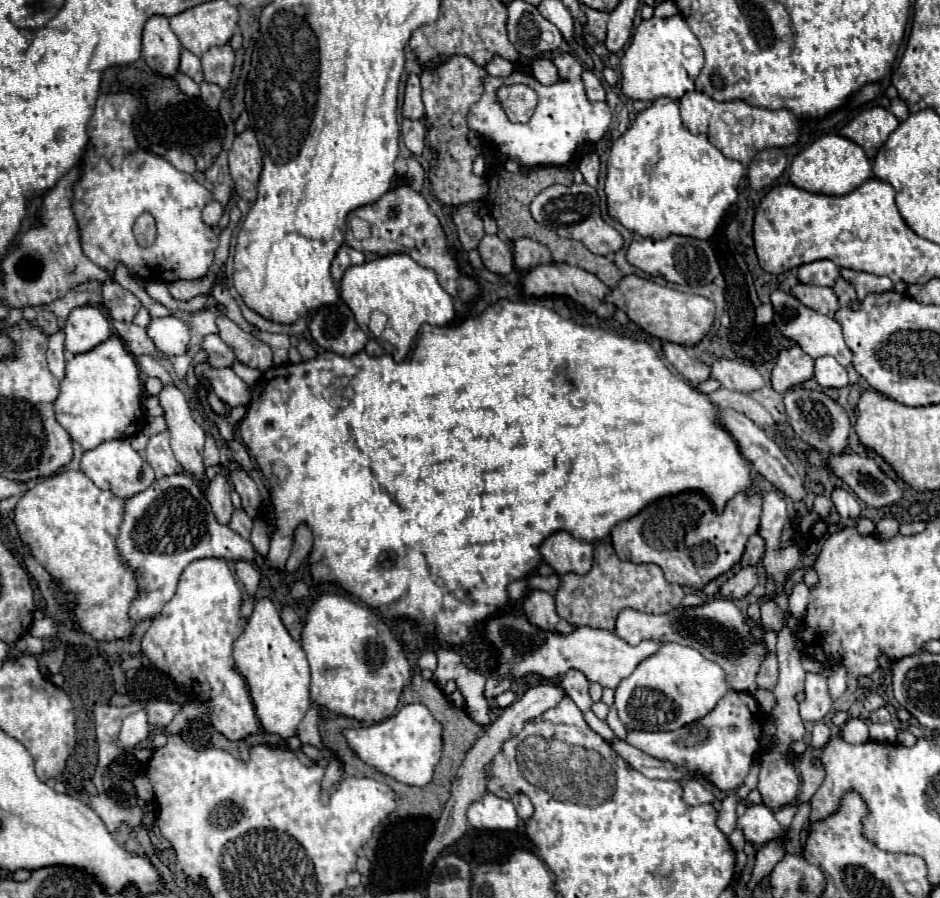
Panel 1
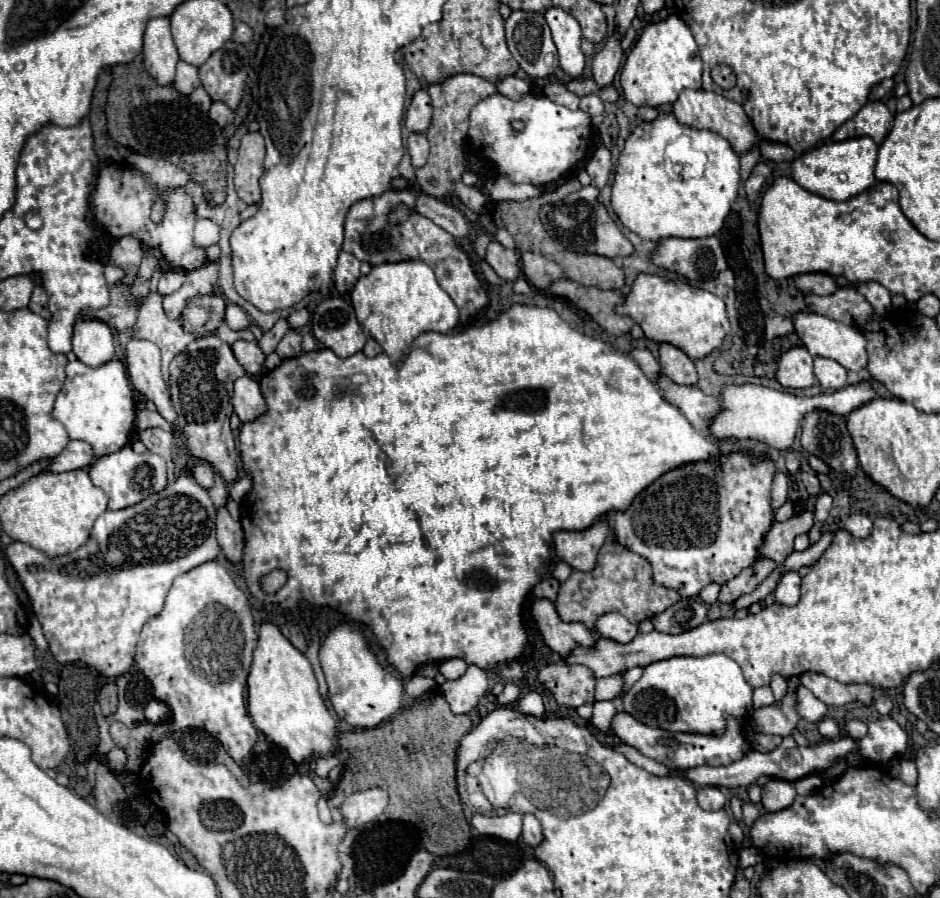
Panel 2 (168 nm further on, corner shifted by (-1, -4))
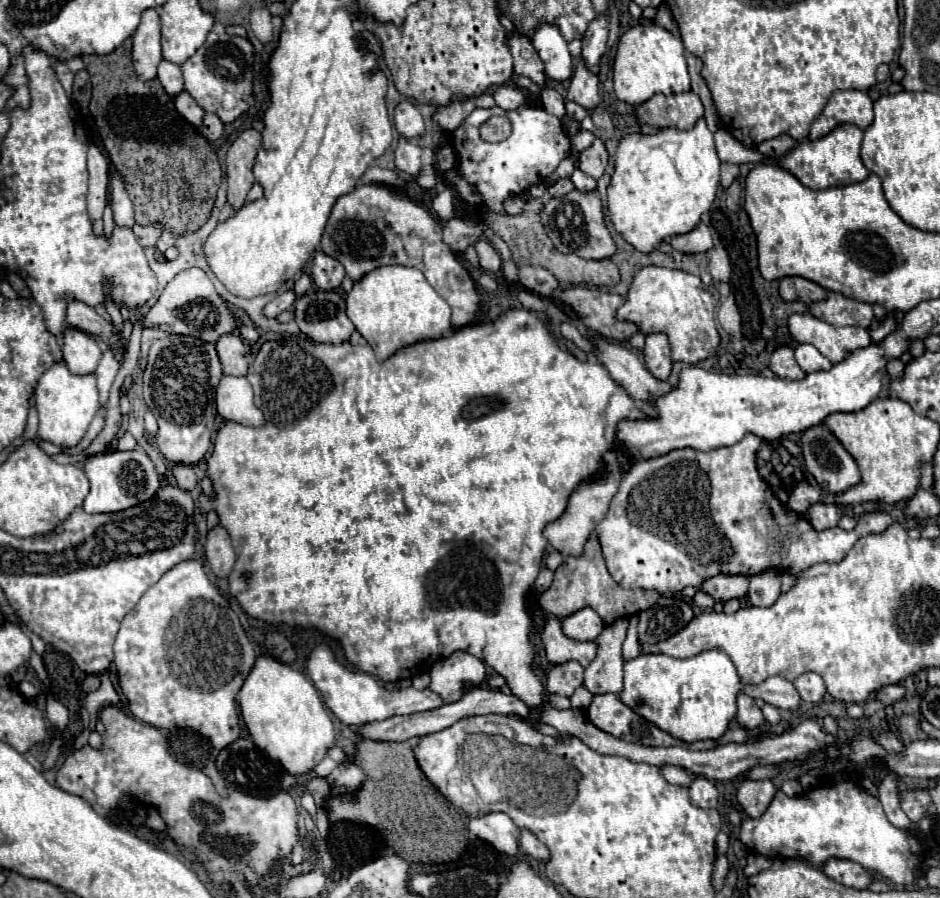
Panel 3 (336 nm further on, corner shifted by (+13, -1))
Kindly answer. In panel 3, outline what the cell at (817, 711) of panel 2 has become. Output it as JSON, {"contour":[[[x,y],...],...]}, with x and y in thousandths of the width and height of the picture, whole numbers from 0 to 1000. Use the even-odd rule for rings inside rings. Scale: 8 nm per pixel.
{"contour":[[[752,724],[735,733],[716,733],[710,728],[680,728],[678,733],[663,739],[663,748],[665,766],[659,777],[686,802],[695,804],[716,822],[731,829],[741,824],[767,822],[776,804],[782,800],[782,777],[788,768],[793,768],[797,775],[812,777],[816,784],[835,791],[846,791],[852,782],[846,764],[835,755],[822,753],[810,764],[793,764],[784,755],[780,737],[767,724]]]}

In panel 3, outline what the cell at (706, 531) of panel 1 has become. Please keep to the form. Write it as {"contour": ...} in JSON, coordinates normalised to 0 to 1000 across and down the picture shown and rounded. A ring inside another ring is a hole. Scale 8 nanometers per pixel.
{"contour":[[[793,483],[790,490],[773,499],[756,503],[724,499],[701,510],[676,514],[663,532],[646,575],[633,586],[641,621],[652,646],[665,657],[684,655],[699,657],[701,661],[718,661],[729,653],[744,655],[752,644],[763,639],[803,641],[818,635],[839,635],[841,641],[848,644],[869,626],[895,626],[916,597],[937,595],[950,584],[950,577],[944,570],[927,570],[918,572],[907,590],[895,590],[893,586],[873,592],[865,590],[861,579],[831,561],[820,541],[807,530],[803,517],[807,494],[810,490],[805,486]]]}

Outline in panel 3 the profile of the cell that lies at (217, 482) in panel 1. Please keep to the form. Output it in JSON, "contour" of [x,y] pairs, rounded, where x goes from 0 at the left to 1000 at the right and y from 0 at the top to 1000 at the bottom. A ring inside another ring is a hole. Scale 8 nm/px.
{"contour":[[[229,586],[220,595],[218,621],[220,621],[222,630],[224,630],[224,637],[231,644],[241,644],[246,639],[248,628],[250,628],[250,612],[246,608],[244,595],[235,586]]]}

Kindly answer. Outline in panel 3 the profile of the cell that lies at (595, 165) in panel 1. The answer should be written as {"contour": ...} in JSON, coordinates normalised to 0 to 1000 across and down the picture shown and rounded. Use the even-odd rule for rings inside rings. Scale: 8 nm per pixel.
{"contour":[[[633,154],[631,160],[627,165],[622,165],[616,174],[616,187],[635,200],[641,196],[646,180],[648,180],[648,174],[644,167],[644,160],[637,154]]]}

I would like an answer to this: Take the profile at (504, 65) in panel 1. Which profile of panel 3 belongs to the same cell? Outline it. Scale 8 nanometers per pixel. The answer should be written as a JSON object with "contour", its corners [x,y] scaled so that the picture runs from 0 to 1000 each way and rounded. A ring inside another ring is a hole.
{"contour":[[[544,94],[531,96],[531,98],[527,100],[524,107],[527,107],[529,118],[535,120],[535,122],[548,122],[548,120],[552,120],[552,118],[559,116],[559,107],[556,107],[556,102],[554,102],[552,98],[544,96]]]}

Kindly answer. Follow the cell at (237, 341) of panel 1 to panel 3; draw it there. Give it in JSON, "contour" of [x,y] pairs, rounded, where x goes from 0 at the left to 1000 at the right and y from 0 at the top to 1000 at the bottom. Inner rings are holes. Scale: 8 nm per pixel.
{"contour":[[[239,372],[229,383],[231,394],[235,399],[237,416],[246,419],[261,419],[263,416],[263,396],[261,396],[261,383],[252,372]]]}

